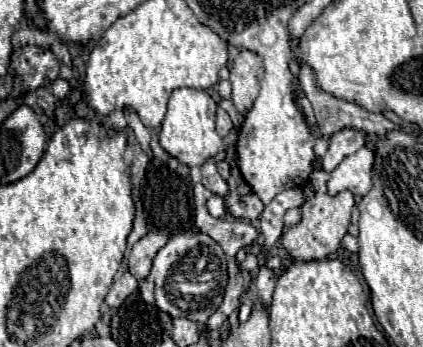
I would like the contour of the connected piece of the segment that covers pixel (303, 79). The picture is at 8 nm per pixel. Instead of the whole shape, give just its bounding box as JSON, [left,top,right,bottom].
[299,66,399,136]

